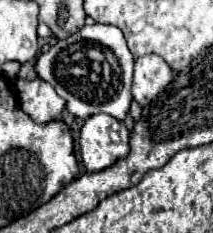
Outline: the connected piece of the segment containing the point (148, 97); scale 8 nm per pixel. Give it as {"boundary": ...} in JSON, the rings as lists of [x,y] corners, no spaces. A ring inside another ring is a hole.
{"boundary":[[[146,54],[136,58],[132,98],[140,106],[150,104],[170,82],[172,82],[172,68],[158,54]]]}

